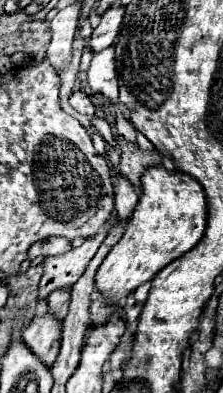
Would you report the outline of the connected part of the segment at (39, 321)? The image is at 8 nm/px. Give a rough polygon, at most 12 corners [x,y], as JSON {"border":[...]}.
{"border":[[35,316],[21,340],[47,368],[61,346],[61,322]]}

